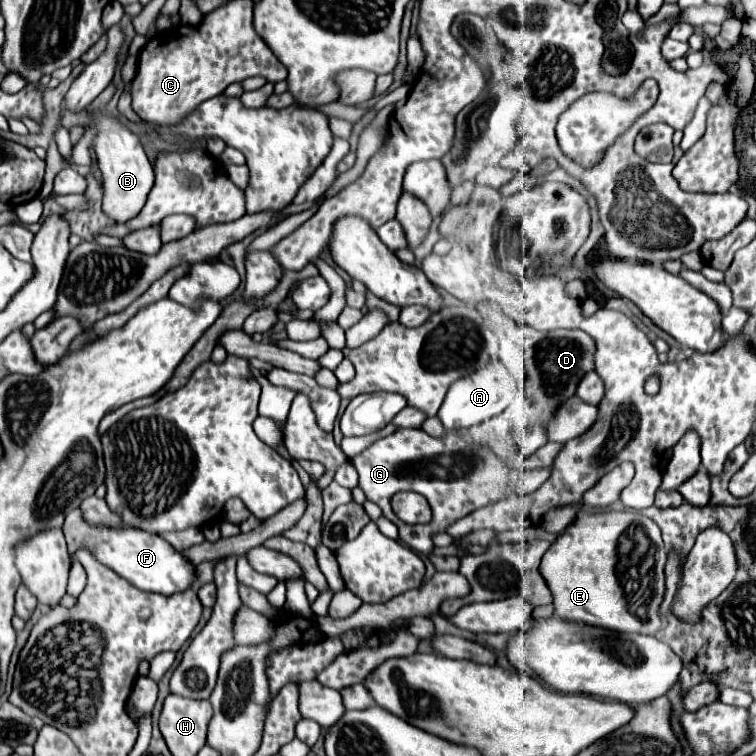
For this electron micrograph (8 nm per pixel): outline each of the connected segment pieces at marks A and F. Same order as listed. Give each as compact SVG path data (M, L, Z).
M491 362L489 366L477 370L475 374L471 374L467 378L459 378L459 382L451 384L451 390L447 392L437 416L447 430L471 428L475 424L481 424L485 420L501 414L513 402L517 388L519 386L517 386L515 378L505 370L505 366L499 362Z
M71 510L65 518L63 524L63 534L69 546L69 552L73 554L79 546L91 546L95 550L95 556L99 562L109 566L113 572L129 580L133 586L147 590L147 592L157 592L157 594L177 594L185 592L193 586L195 582L195 564L187 560L179 550L175 550L171 544L167 544L161 536L135 530L135 528L109 528L109 526L91 526L79 518L79 510Z

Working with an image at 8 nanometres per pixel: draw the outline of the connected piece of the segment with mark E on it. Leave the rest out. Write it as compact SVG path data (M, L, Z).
M579 512L573 526L569 526L545 552L541 560L541 574L543 578L547 576L545 580L553 592L557 618L613 632L653 636L665 626L665 618L659 610L665 596L665 562L667 548L661 540L659 526L655 526L655 522L641 512Z

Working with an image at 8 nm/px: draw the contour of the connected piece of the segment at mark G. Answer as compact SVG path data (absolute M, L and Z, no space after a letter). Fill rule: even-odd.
M399 428L395 434L375 440L361 454L353 456L351 464L359 472L359 488L365 492L367 500L375 502L383 510L383 516L399 528L403 544L427 558L433 558L431 538L437 532L445 532L447 526L481 506L507 498L513 472L521 466L521 462L505 464L505 460L501 460L487 444L469 438L467 432L447 432L443 438L433 438L419 428ZM401 490L419 492L429 500L433 510L433 520L429 524L405 524L393 516L389 500Z

